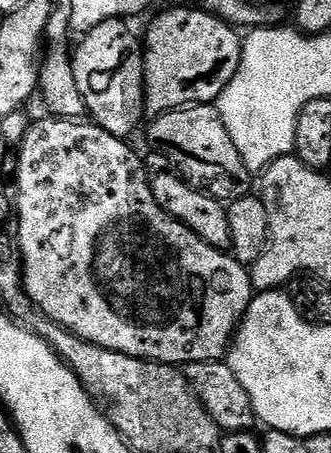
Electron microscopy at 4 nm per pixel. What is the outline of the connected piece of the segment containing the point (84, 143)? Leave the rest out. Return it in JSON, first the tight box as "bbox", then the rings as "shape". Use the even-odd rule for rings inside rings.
{"bbox":[18,117,253,365],"shape":[[[43,117],[31,124],[29,126],[24,142],[20,145],[20,154],[18,156],[18,163],[21,168],[32,167],[28,171],[28,179],[19,180],[18,183],[18,203],[28,215],[32,215],[32,227],[25,226],[22,231],[22,254],[24,257],[24,291],[30,298],[32,302],[39,307],[47,319],[53,319],[59,327],[64,327],[67,331],[79,337],[79,339],[85,339],[88,343],[93,343],[98,345],[102,349],[110,349],[111,351],[117,351],[123,355],[129,355],[135,359],[151,359],[154,363],[171,363],[173,365],[187,365],[189,363],[197,363],[198,361],[206,361],[207,363],[214,363],[223,360],[228,354],[228,348],[236,334],[236,328],[241,319],[244,318],[246,309],[252,304],[253,290],[252,290],[252,276],[250,274],[249,268],[243,263],[239,263],[238,260],[232,258],[231,254],[227,250],[221,249],[219,247],[212,247],[206,241],[199,239],[192,230],[187,227],[185,223],[179,223],[176,218],[172,215],[167,215],[165,211],[158,205],[158,201],[154,197],[154,193],[150,189],[148,184],[148,168],[146,166],[145,160],[132,159],[132,155],[123,147],[121,136],[111,135],[106,133],[106,129],[102,129],[99,123],[95,121],[87,121],[88,123],[80,123],[84,121],[77,121],[76,119],[58,119],[55,117]],[[52,247],[52,251],[56,255],[43,255],[40,251],[48,251]]]}

